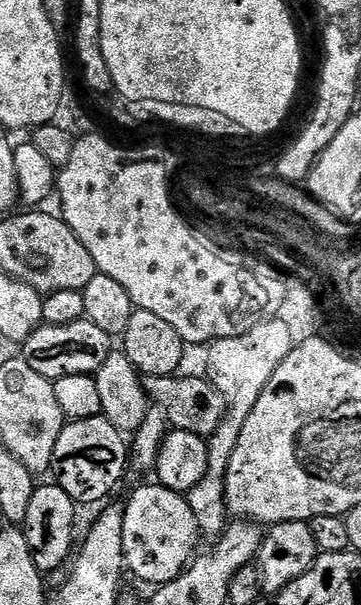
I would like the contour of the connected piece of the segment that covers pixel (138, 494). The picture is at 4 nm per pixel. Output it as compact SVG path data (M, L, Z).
M158 483L141 485L124 504L123 549L131 575L154 586L177 579L189 565L201 530L188 498Z

